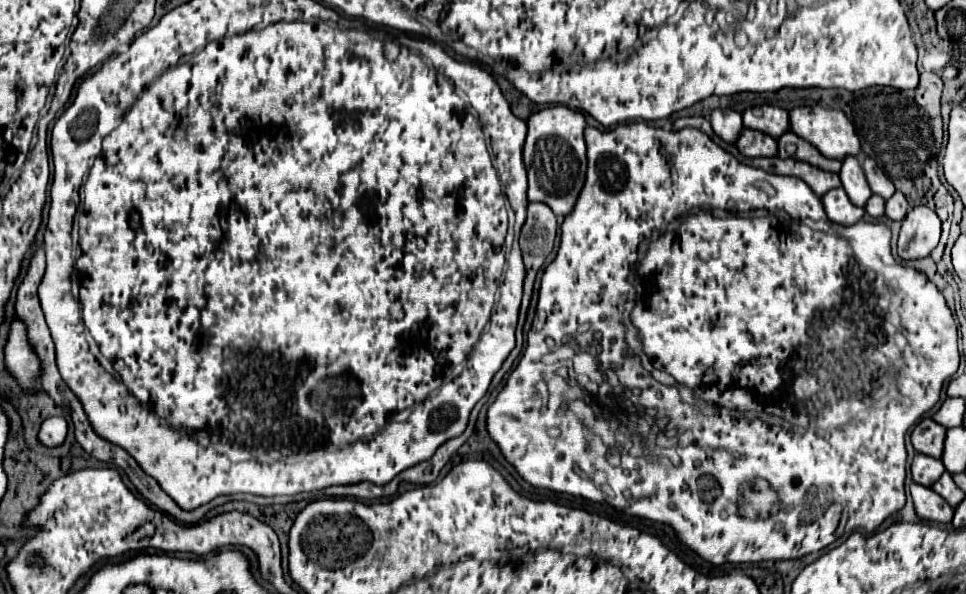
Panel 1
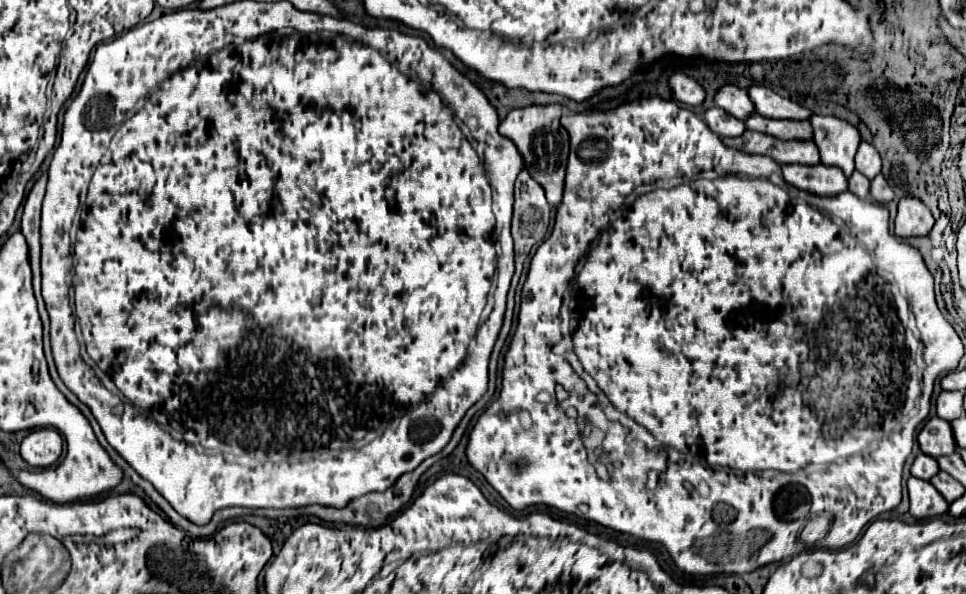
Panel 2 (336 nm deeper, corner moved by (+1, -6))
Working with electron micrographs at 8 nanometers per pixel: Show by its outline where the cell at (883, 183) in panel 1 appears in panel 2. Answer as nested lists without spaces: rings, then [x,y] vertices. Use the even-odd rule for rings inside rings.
[[[869,142],[859,144],[857,156],[855,156],[855,168],[861,174],[865,174],[869,180],[881,172],[881,156]]]

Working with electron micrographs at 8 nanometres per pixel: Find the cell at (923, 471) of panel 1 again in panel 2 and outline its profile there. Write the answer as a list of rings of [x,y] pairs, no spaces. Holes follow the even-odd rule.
[[[917,454],[913,466],[911,466],[911,474],[915,478],[921,478],[921,480],[931,480],[935,474],[939,472],[939,466],[937,466],[937,460],[935,458],[929,458],[927,454]]]

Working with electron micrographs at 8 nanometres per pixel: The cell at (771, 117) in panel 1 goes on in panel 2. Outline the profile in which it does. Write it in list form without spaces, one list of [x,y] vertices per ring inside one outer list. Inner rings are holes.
[[[725,84],[721,86],[717,92],[715,92],[715,104],[719,108],[723,108],[727,114],[739,118],[739,120],[745,120],[747,116],[751,116],[755,112],[749,96],[745,90],[733,86],[733,84]]]

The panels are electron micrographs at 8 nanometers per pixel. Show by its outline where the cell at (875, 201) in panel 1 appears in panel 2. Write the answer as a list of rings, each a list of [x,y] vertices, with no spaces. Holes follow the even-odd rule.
[[[857,170],[849,178],[849,192],[853,192],[855,196],[861,196],[861,198],[869,196],[869,180],[861,172],[857,172]]]

